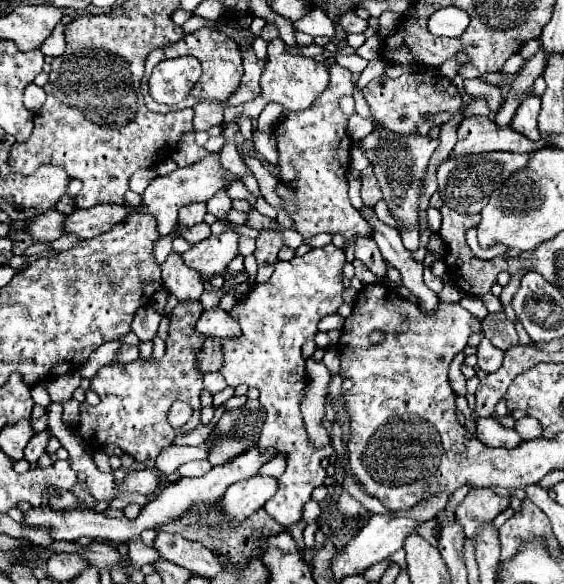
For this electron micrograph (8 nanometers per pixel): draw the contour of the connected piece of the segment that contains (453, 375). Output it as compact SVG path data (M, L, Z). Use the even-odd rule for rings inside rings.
M459 353L459 355L453 359L451 367L449 367L449 383L451 383L451 389L453 389L457 395L467 395L467 391L465 391L465 375L461 373L463 359L465 359L465 355Z

